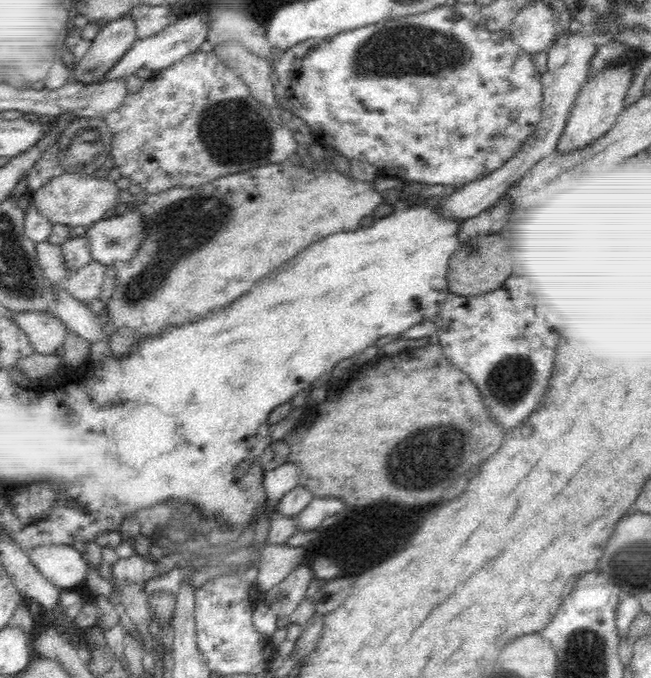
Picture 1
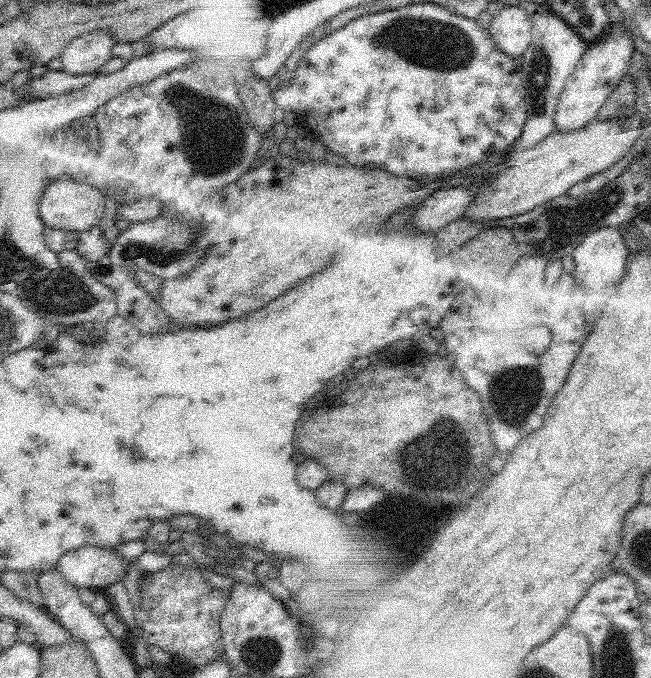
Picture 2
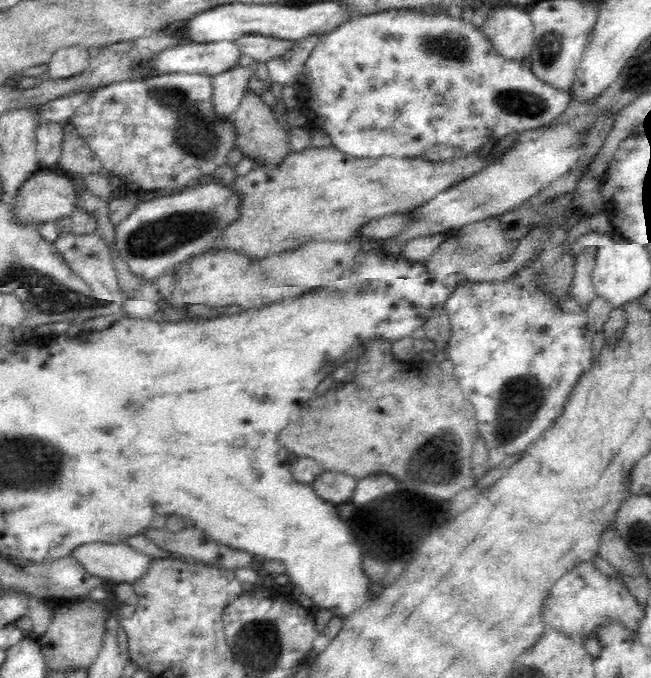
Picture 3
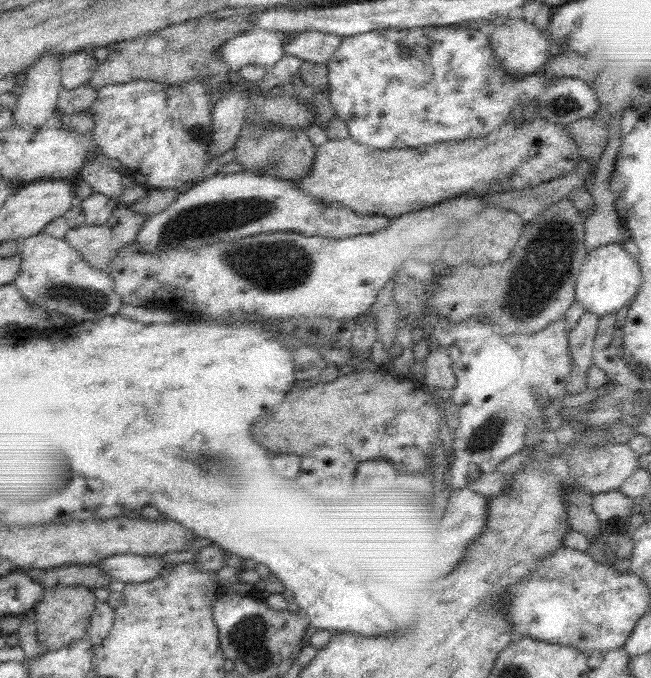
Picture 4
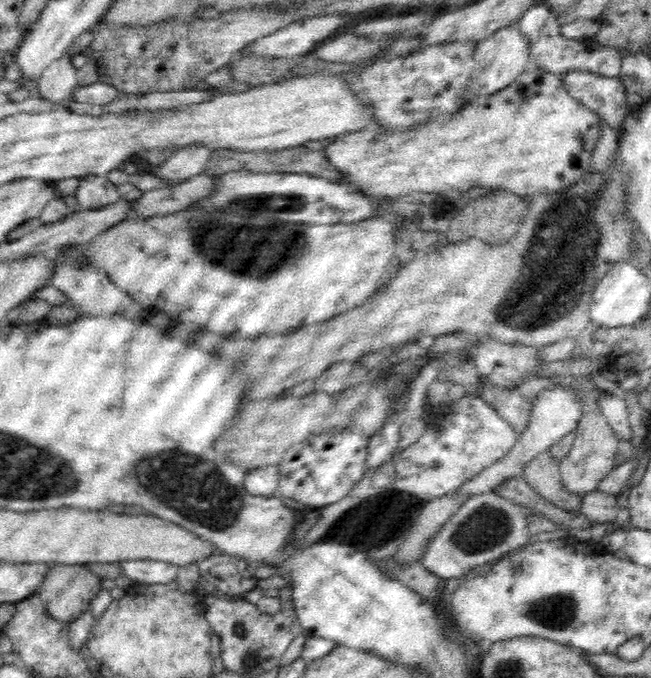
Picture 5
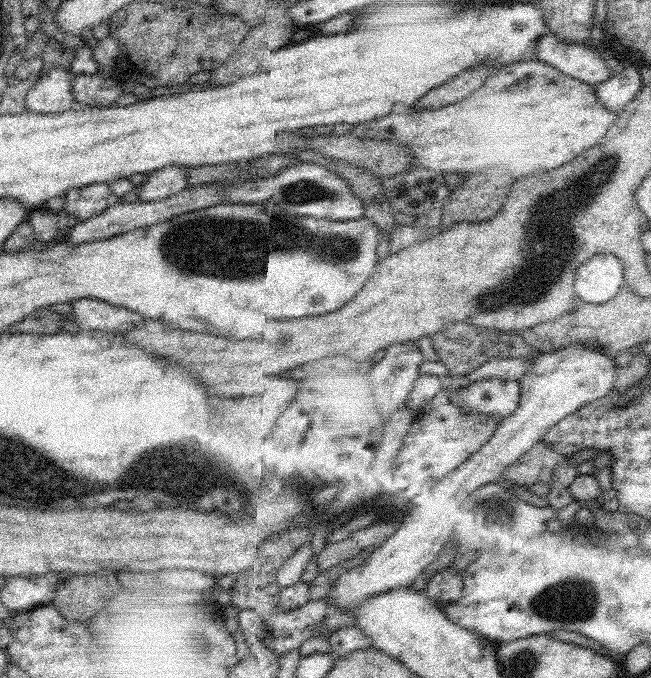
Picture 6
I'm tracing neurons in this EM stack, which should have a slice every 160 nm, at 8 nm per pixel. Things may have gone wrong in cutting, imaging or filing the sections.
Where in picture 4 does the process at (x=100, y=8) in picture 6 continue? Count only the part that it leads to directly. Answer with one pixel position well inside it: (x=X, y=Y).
(x=36, y=106)

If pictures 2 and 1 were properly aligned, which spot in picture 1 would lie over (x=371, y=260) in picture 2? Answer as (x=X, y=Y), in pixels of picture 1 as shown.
(x=360, y=253)

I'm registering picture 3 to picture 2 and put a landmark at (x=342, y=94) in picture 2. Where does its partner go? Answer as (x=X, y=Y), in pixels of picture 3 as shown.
(x=337, y=94)

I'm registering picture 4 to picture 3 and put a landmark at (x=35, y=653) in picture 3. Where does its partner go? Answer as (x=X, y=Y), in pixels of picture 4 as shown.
(x=21, y=653)

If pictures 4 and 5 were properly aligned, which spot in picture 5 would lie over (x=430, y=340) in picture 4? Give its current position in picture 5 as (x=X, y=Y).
(x=433, y=330)

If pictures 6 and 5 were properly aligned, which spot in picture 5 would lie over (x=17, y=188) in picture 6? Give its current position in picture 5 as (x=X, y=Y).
(x=20, y=174)

